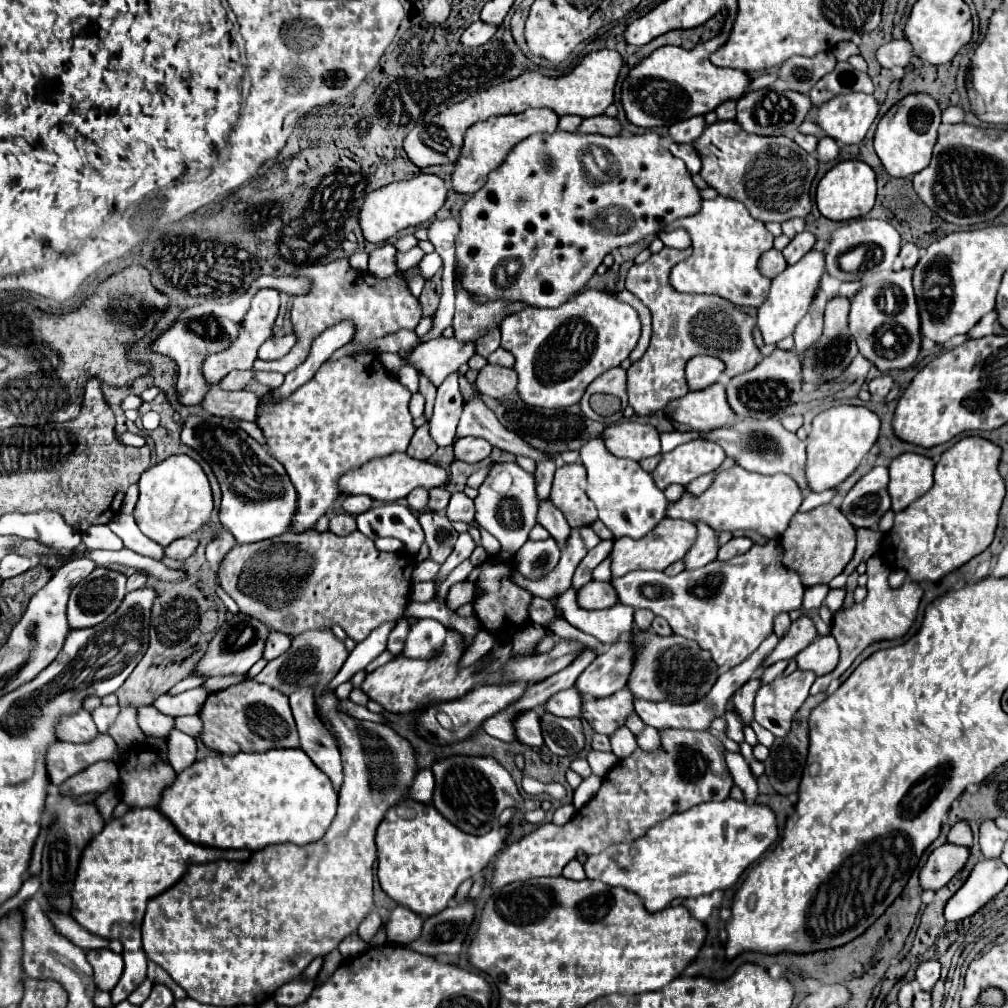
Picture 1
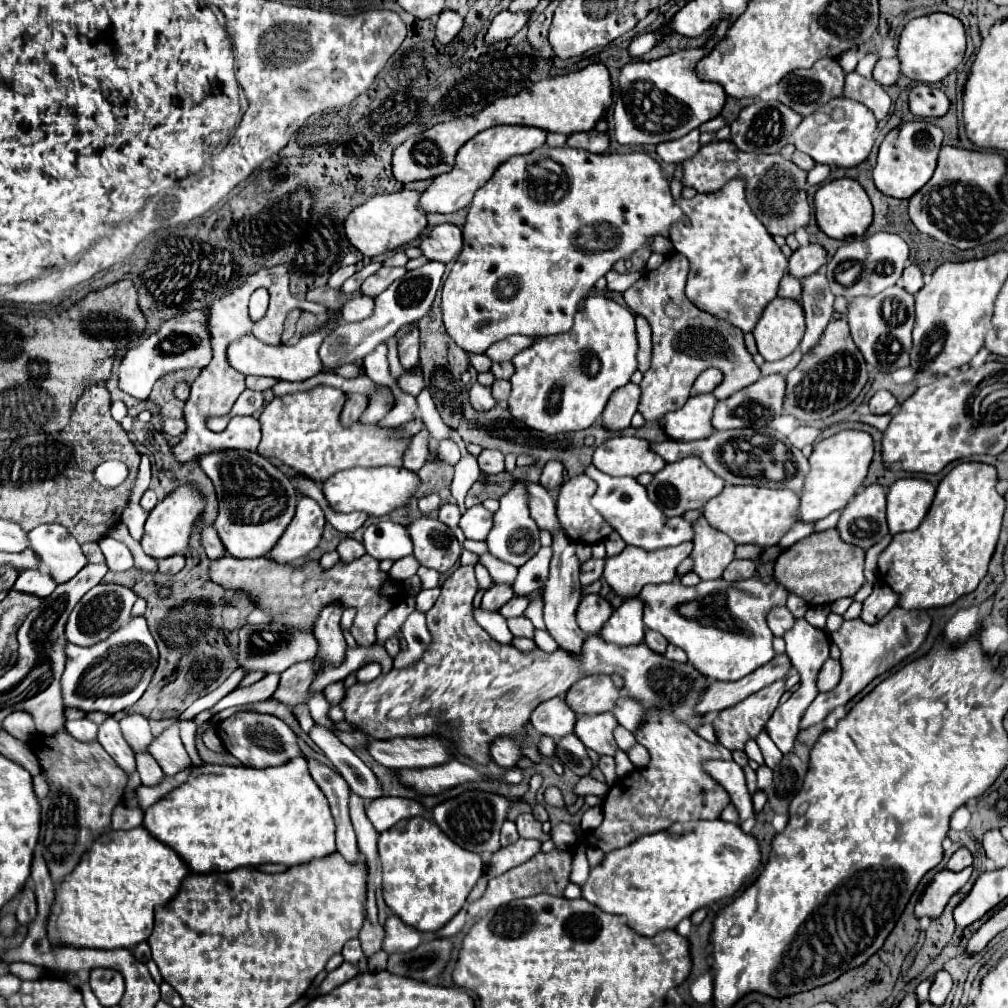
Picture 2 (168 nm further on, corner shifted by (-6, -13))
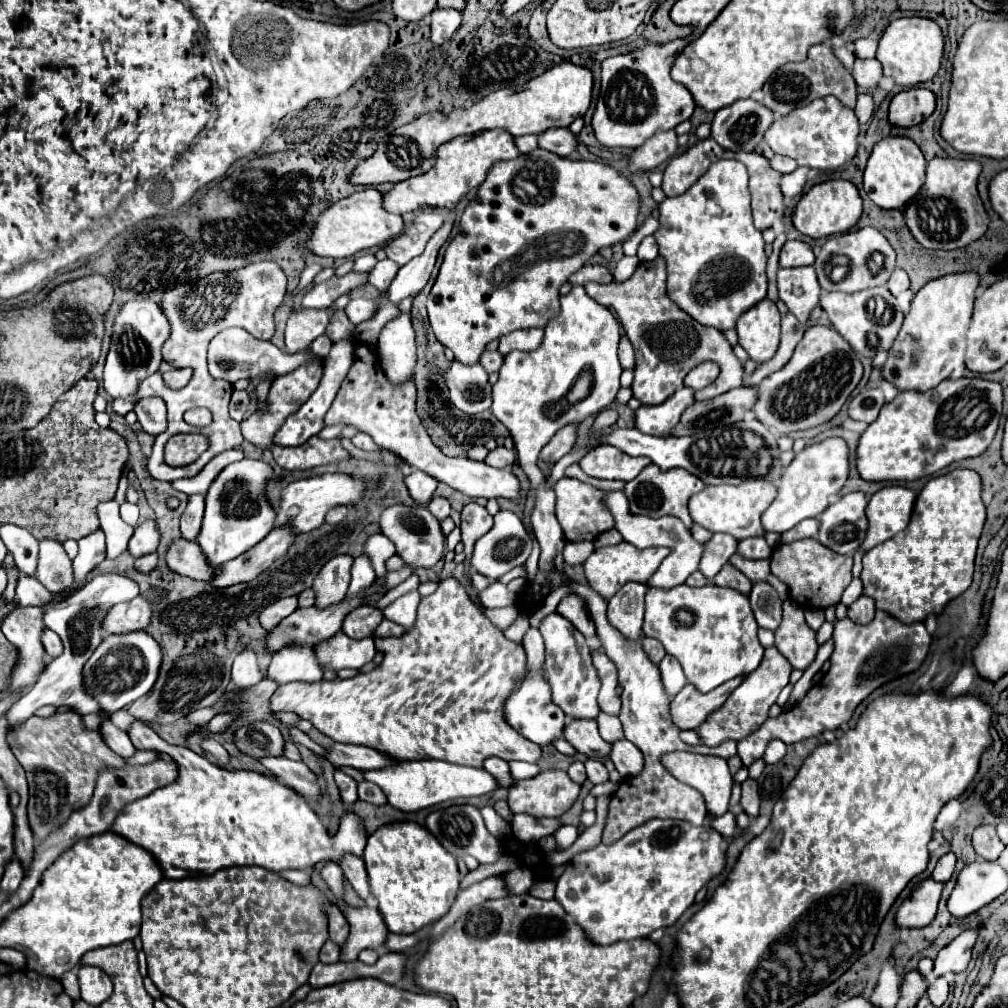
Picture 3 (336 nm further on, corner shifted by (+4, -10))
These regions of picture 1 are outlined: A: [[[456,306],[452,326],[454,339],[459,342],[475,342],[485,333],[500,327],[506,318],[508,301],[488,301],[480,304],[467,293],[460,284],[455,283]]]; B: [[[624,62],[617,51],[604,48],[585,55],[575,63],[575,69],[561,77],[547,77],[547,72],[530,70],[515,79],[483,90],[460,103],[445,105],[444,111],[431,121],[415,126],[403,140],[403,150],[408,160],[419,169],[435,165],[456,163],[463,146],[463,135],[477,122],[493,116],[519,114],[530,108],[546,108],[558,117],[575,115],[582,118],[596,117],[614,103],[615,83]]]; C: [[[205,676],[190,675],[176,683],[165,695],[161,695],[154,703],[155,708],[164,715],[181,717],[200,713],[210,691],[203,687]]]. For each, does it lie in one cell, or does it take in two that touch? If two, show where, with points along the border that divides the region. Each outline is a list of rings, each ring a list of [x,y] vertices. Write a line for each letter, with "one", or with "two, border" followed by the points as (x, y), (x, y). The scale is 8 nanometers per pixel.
A: one
B: one
C: two, border (201, 686), (189, 688), (177, 694), (167, 694)

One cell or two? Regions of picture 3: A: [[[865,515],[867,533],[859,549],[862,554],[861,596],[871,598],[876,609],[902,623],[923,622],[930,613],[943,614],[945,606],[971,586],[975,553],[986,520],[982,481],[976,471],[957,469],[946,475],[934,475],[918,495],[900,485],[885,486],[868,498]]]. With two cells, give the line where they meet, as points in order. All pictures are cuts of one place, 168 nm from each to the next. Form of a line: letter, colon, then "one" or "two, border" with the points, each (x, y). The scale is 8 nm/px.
A: two, border (916, 495), (910, 519), (906, 526), (897, 534), (862, 554)

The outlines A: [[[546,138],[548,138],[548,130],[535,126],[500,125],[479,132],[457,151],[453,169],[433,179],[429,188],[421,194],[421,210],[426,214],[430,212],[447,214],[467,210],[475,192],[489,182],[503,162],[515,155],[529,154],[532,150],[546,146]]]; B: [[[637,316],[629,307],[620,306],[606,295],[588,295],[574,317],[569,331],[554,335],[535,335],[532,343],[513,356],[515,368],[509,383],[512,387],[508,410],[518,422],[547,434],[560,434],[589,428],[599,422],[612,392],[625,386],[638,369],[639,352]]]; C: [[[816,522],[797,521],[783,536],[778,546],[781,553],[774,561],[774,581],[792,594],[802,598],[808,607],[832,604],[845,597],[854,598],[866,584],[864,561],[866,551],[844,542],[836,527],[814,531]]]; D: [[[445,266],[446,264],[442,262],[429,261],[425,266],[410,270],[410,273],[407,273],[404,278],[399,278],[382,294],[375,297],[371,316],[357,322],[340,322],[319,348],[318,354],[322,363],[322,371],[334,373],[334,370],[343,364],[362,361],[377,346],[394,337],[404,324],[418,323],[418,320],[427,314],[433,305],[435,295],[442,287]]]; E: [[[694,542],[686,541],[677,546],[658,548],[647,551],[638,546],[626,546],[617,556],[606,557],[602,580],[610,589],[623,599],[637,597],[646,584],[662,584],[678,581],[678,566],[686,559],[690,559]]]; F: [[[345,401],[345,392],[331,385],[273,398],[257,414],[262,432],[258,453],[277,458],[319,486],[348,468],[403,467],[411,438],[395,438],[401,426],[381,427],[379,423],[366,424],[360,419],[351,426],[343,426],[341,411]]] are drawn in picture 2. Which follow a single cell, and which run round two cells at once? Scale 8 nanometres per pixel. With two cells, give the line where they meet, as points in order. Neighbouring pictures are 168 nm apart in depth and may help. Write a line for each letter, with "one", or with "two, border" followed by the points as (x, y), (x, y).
A: one
B: one
C: two, border (814, 531), (797, 540), (781, 550)
D: one
E: one
F: one

